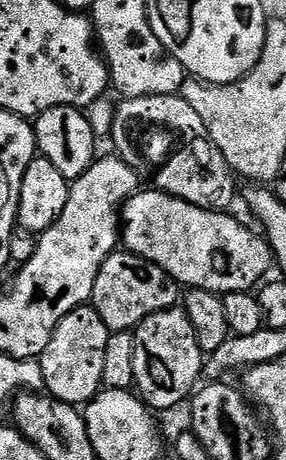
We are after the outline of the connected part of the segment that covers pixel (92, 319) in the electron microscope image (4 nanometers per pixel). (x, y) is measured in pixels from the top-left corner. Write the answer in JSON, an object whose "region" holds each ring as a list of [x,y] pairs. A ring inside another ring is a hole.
{"region":[[[82,307],[68,313],[59,327],[55,327],[47,351],[39,358],[45,376],[44,388],[56,400],[66,401],[68,405],[88,405],[103,388],[110,336],[110,329],[94,308]]]}

